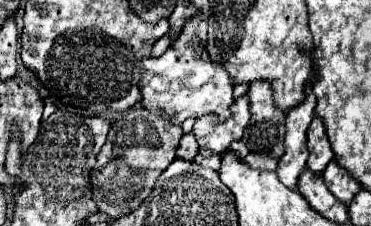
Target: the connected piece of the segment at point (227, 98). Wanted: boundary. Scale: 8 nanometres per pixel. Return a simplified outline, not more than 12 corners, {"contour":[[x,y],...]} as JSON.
{"contour":[[186,23],[142,61],[140,105],[182,125],[234,103],[226,69],[194,57]]}

